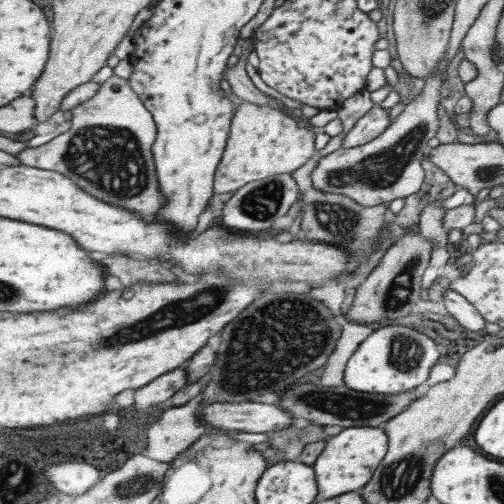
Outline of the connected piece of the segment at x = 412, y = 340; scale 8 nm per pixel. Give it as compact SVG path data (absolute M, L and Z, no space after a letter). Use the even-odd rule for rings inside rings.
M397 323L381 324L363 339L347 359L342 381L348 389L377 394L397 394L423 385L429 369L438 362L437 347L431 337L414 327Z

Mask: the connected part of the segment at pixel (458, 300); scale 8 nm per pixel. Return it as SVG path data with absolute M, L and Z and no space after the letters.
M448 288L443 292L443 304L445 310L453 317L461 327L478 332L484 326L483 317L477 312L469 301L459 293Z

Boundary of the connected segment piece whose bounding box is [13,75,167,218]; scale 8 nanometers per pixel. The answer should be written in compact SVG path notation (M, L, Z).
M112 75L101 86L100 92L83 104L71 110L72 120L69 132L41 140L37 147L27 147L21 153L13 154L20 165L29 165L48 171L61 172L79 184L85 192L97 196L99 200L127 208L131 212L141 214L143 218L150 218L161 210L163 203L167 203L156 168L156 160L152 151L157 140L157 123L153 113L141 99L136 90L132 88L129 78L120 78Z

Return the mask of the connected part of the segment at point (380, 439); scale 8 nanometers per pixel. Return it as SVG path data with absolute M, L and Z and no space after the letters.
M378 427L347 428L336 436L329 437L312 465L316 470L319 500L358 492L372 478L373 472L386 454L386 449L387 438Z

